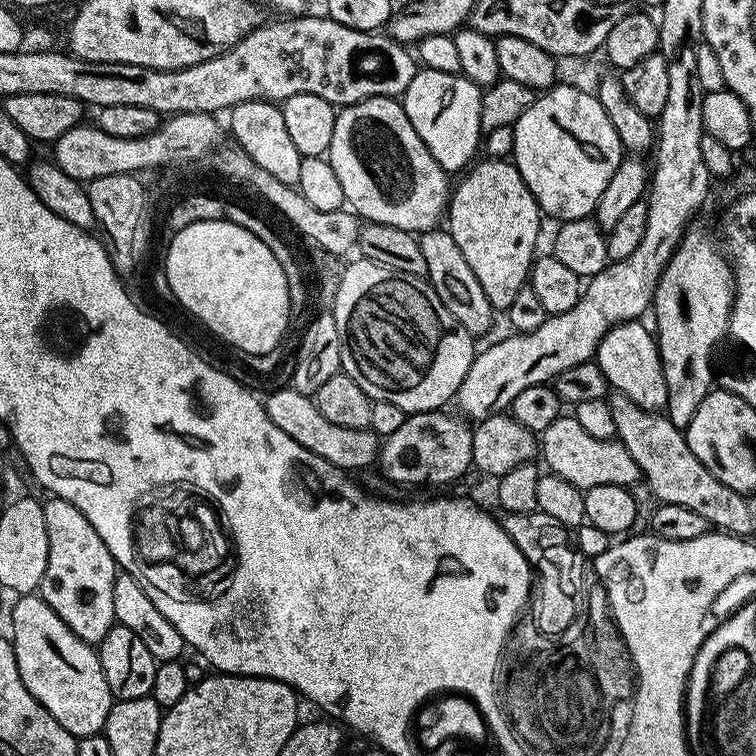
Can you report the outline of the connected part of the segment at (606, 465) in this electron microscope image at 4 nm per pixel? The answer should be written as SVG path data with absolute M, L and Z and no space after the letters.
M562 414L539 437L538 448L542 453L542 460L548 463L547 471L554 476L566 478L574 486L581 490L587 490L594 486L622 486L628 488L635 480L641 479L638 462L630 458L630 450L622 446L619 440L613 438L603 440L593 438L578 426L575 415Z

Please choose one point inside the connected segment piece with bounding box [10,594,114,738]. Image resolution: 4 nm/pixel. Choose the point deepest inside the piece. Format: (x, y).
(64, 672)

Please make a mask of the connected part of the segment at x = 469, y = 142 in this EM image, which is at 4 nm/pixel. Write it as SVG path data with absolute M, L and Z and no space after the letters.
M425 67L417 70L414 82L410 82L403 94L402 103L406 110L406 118L410 118L410 126L418 130L418 138L422 138L430 154L449 174L455 174L459 168L467 169L476 148L478 152L481 147L481 95L481 88L459 72L443 72Z

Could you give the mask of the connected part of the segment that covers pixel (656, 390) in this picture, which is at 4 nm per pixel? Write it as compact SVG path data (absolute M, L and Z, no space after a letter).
M640 322L615 325L602 338L594 360L615 391L626 394L626 398L638 402L638 406L646 410L660 412L668 407L664 363L660 361L655 335L649 329L647 332L642 325Z

